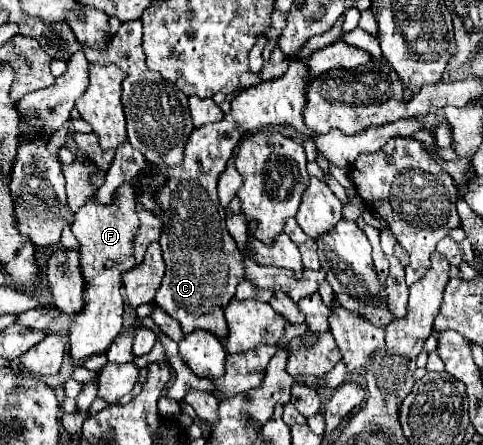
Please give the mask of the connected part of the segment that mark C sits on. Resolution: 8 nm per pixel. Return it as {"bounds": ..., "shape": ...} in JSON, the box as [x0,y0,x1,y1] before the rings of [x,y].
{"bounds":[154,62,310,338],"shape":[[[290,62],[290,68],[282,78],[242,90],[232,100],[230,114],[220,122],[196,128],[186,142],[184,160],[178,166],[168,168],[166,184],[156,194],[156,202],[168,212],[168,228],[160,238],[166,276],[154,302],[180,322],[184,334],[208,330],[216,338],[228,336],[224,308],[234,298],[238,282],[244,280],[244,266],[242,254],[226,230],[224,208],[220,206],[216,184],[240,138],[248,132],[252,134],[272,124],[290,124],[298,132],[310,136],[310,130],[306,130],[306,124],[302,122],[302,106],[306,106],[304,100],[308,90],[304,66],[304,62]]]}

